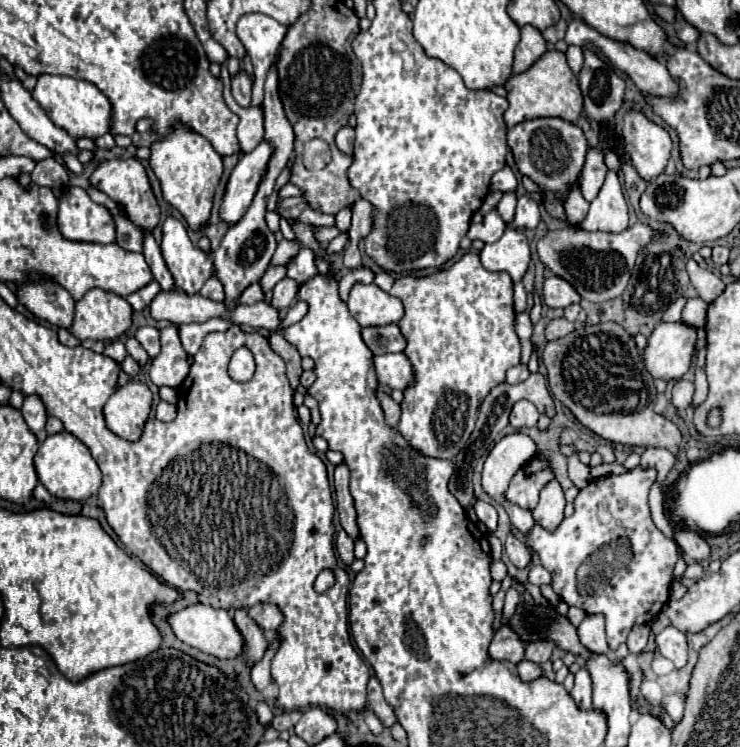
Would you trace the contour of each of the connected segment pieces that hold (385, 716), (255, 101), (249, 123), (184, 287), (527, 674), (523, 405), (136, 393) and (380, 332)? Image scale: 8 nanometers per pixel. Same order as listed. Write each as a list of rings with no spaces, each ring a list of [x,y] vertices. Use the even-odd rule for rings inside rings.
[[[374,676],[368,682],[368,708],[382,720],[382,724],[386,728],[394,726],[394,722],[396,722],[394,710],[386,704],[384,694],[382,694],[382,686],[380,686],[380,682]]]
[[[246,14],[238,20],[238,38],[246,46],[252,64],[256,66],[256,86],[252,96],[252,106],[262,104],[264,78],[280,50],[286,36],[286,26],[276,22],[266,14]]]
[[[227,64],[220,66],[220,77],[223,82],[223,98],[228,108],[238,114],[240,124],[238,124],[238,148],[242,154],[252,152],[262,140],[264,140],[264,128],[262,128],[262,108],[240,108],[231,93],[231,80],[228,74]]]
[[[168,216],[162,226],[162,256],[176,280],[176,288],[184,294],[198,294],[202,284],[212,276],[212,260],[210,256],[194,246],[194,242],[186,234],[186,226]]]
[[[522,660],[522,662],[518,664],[518,674],[520,674],[522,682],[532,682],[532,680],[536,680],[536,678],[540,678],[540,676],[542,676],[542,670],[540,670],[540,666],[538,666],[538,664]]]
[[[528,400],[516,402],[512,412],[510,412],[510,424],[514,428],[532,428],[532,426],[536,426],[538,418],[540,418],[538,410]]]
[[[128,382],[118,388],[104,406],[106,426],[120,438],[134,442],[152,410],[152,392],[142,382]]]
[[[396,324],[362,328],[362,338],[374,354],[404,352],[404,348],[406,348],[406,340],[404,340],[404,336]]]

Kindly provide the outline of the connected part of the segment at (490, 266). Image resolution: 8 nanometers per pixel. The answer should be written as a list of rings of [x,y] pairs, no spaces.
[[[506,228],[504,236],[498,242],[486,244],[482,248],[480,260],[486,270],[504,270],[510,274],[512,282],[522,280],[530,264],[530,248],[524,232]]]

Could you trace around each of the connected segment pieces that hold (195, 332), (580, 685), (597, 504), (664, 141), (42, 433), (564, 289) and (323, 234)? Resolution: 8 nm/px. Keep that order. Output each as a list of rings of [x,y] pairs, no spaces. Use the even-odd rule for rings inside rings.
[[[214,318],[214,320],[202,322],[202,324],[180,324],[178,326],[178,334],[180,334],[180,342],[182,342],[184,350],[188,354],[196,354],[206,334],[210,334],[210,332],[224,332],[230,326],[232,326],[232,322]]]
[[[586,668],[576,672],[576,682],[574,682],[574,688],[570,690],[570,696],[574,698],[574,702],[578,704],[580,710],[590,710],[590,706],[592,706],[592,680],[590,680],[590,674],[586,672]]]
[[[636,466],[634,470],[630,470],[630,472],[626,472],[626,474],[620,474],[620,476],[596,478],[596,480],[592,480],[586,488],[580,490],[580,494],[578,494],[576,500],[574,500],[574,514],[572,514],[570,518],[564,518],[562,524],[560,524],[554,532],[542,528],[540,524],[534,524],[532,530],[528,532],[528,536],[524,538],[524,542],[538,554],[542,566],[552,574],[552,588],[554,588],[554,592],[560,596],[560,600],[564,600],[564,602],[570,604],[570,606],[582,608],[586,614],[600,612],[600,614],[606,616],[606,640],[608,640],[610,650],[616,650],[622,642],[626,642],[628,632],[630,632],[636,624],[650,624],[650,622],[656,618],[656,614],[662,610],[662,606],[668,602],[668,596],[670,596],[670,584],[672,584],[672,580],[674,580],[674,564],[676,564],[676,560],[678,560],[678,552],[676,552],[676,544],[674,544],[670,538],[666,538],[666,536],[654,526],[654,522],[652,522],[652,518],[650,518],[648,492],[650,492],[650,486],[654,484],[654,480],[656,480],[656,470],[654,470],[654,468],[646,468],[646,470],[644,470],[644,468],[640,468],[640,466]]]
[[[630,110],[624,116],[622,140],[632,166],[644,180],[652,180],[664,172],[672,140],[662,126],[652,124],[642,112]]]
[[[26,396],[24,406],[22,406],[20,412],[22,412],[22,418],[28,424],[30,432],[38,438],[38,442],[46,440],[46,436],[48,436],[46,430],[44,430],[44,426],[46,426],[46,408],[38,400],[38,396]]]
[[[550,276],[544,280],[542,302],[548,308],[566,308],[574,302],[580,302],[580,296],[566,280],[562,280],[558,276]]]
[[[316,226],[316,230],[314,230],[314,238],[318,240],[322,252],[328,248],[328,242],[334,236],[338,236],[338,228],[334,228],[334,226]]]

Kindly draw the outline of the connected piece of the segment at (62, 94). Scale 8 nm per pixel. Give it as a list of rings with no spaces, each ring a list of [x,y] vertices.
[[[42,74],[38,76],[32,96],[52,122],[64,128],[74,138],[98,138],[110,130],[110,102],[92,82],[72,76]]]

